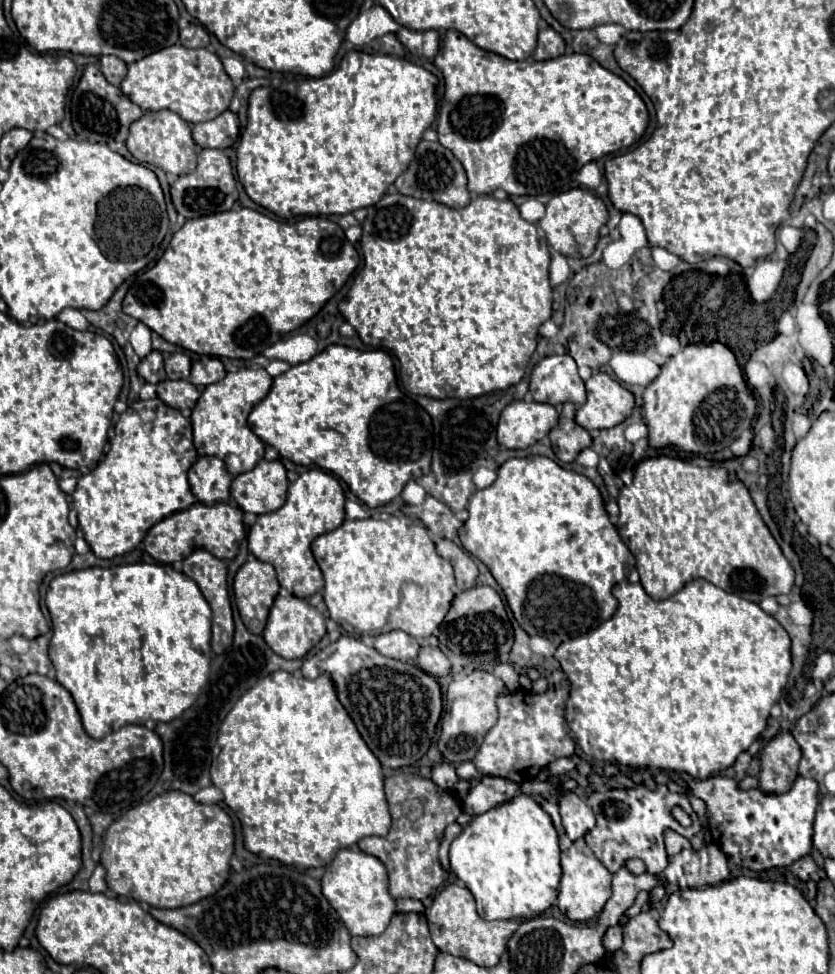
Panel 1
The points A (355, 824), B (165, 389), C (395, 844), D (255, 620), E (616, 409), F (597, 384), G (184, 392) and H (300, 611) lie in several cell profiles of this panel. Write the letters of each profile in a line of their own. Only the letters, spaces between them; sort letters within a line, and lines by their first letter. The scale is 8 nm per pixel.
A
B G
C
D
E F
H

